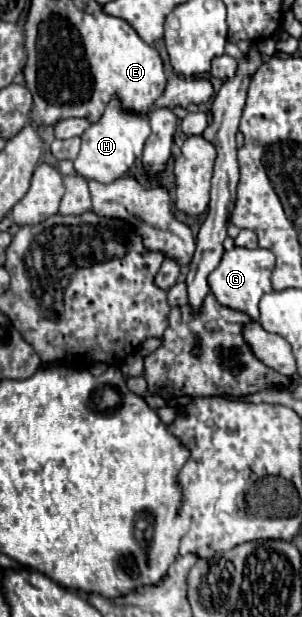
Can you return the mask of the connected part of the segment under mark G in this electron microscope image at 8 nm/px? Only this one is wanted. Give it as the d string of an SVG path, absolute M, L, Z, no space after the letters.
M234 247L232 251L226 251L220 265L210 273L208 283L210 289L214 293L214 297L218 299L218 303L222 303L224 307L236 309L246 313L248 317L252 317L254 321L258 321L260 311L258 311L258 301L262 299L262 295L272 291L272 269L274 269L276 257L270 249L242 249L242 247Z

